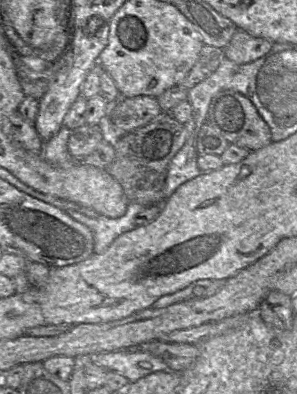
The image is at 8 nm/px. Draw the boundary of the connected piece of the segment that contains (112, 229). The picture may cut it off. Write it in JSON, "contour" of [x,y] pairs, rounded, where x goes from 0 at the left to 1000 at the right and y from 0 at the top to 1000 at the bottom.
{"contour":[[[434,513],[421,543],[397,553],[367,553],[347,546],[300,551],[253,533],[222,541],[249,558],[293,574],[313,591],[313,642],[347,642],[374,617],[407,594],[458,579],[455,551],[488,523]]]}

